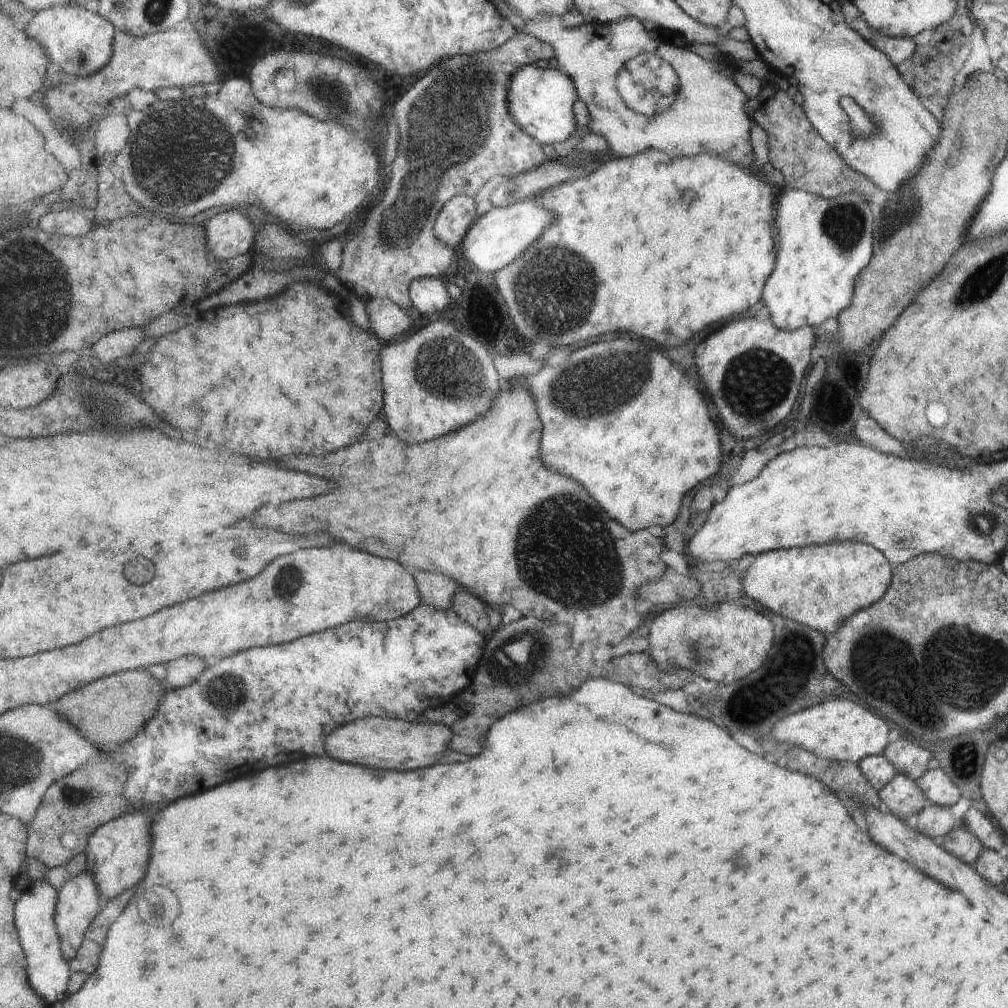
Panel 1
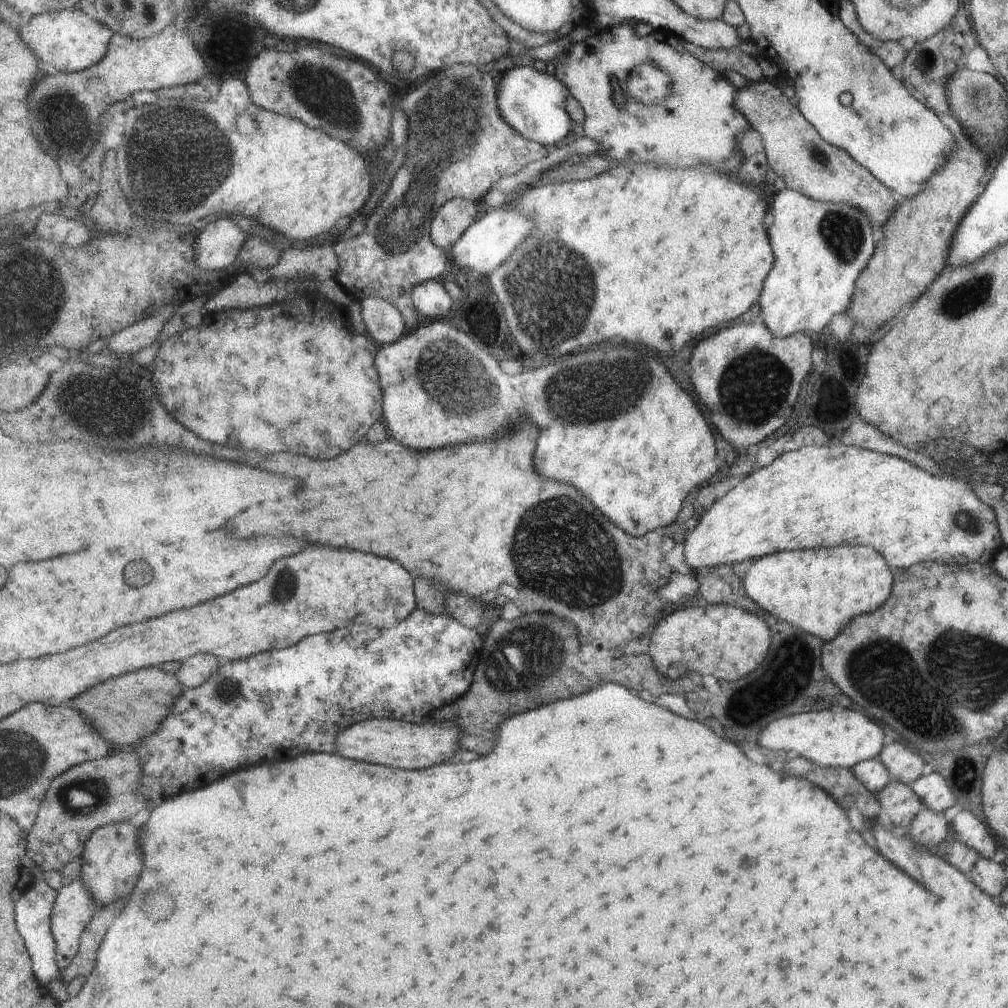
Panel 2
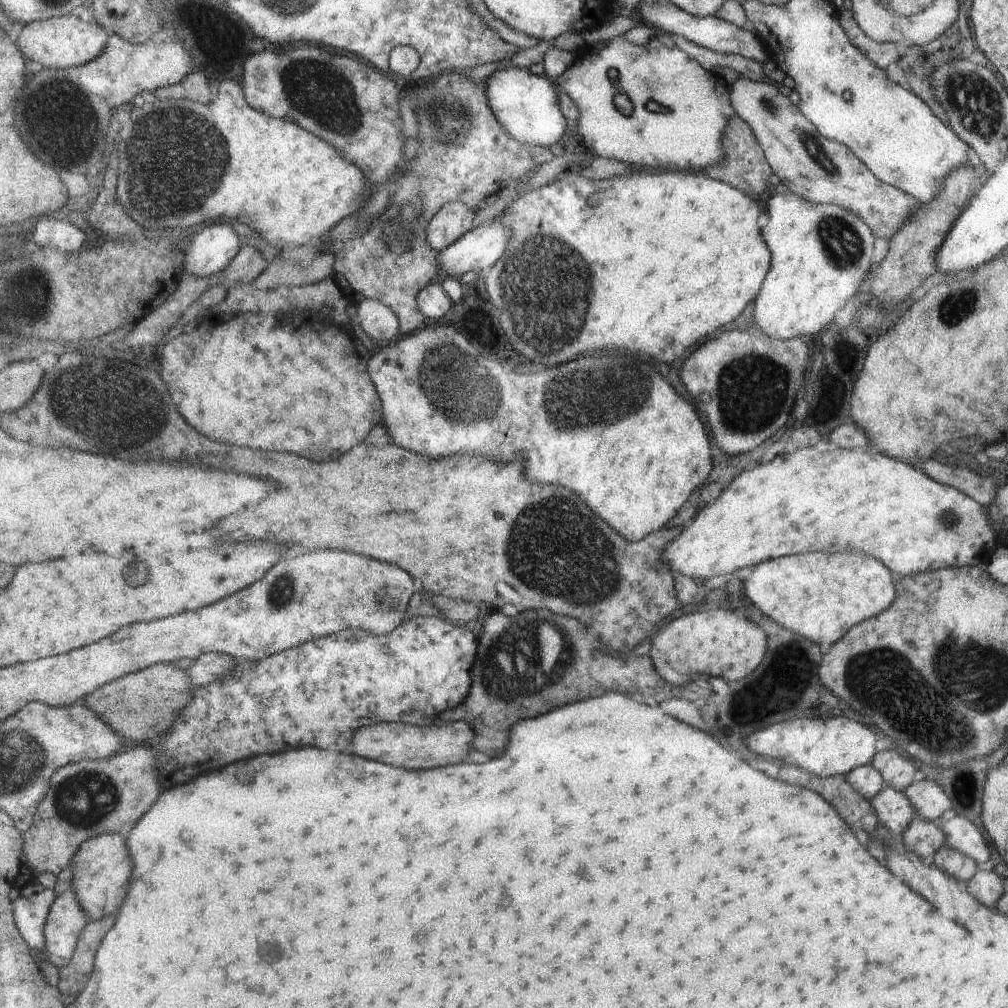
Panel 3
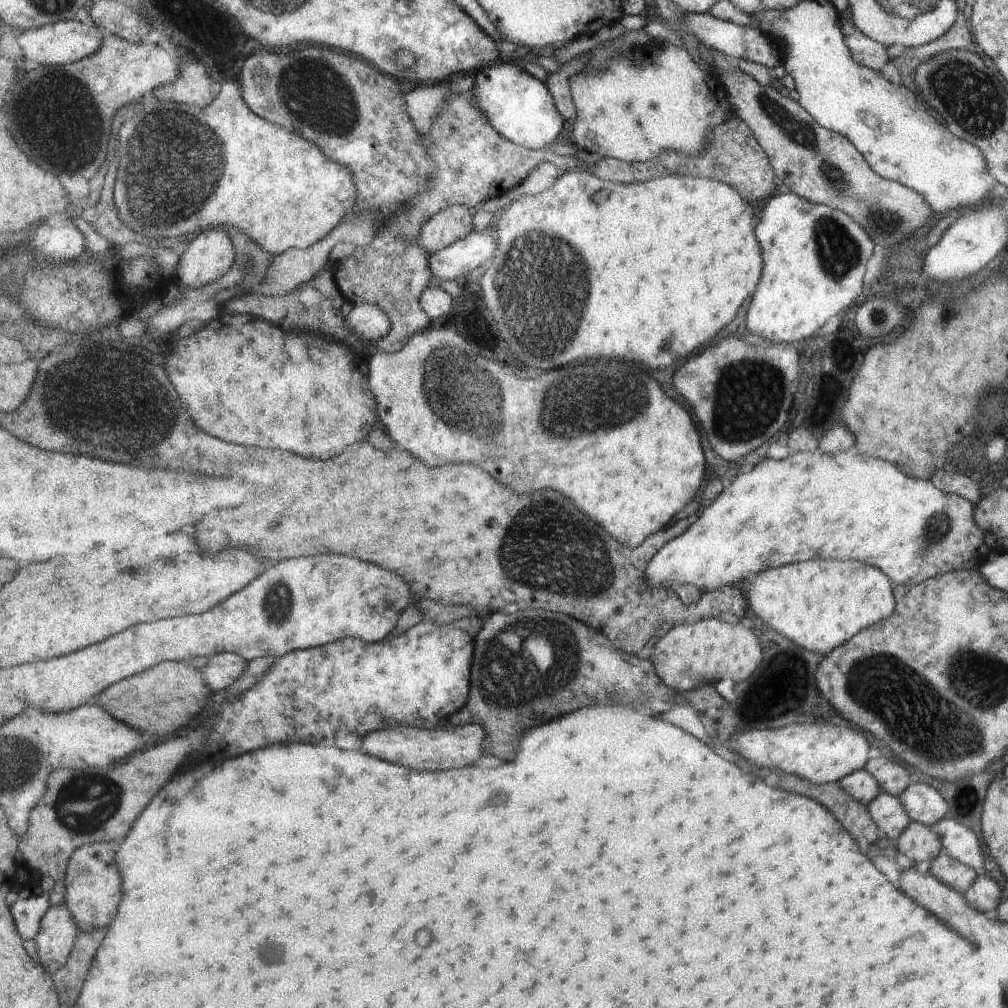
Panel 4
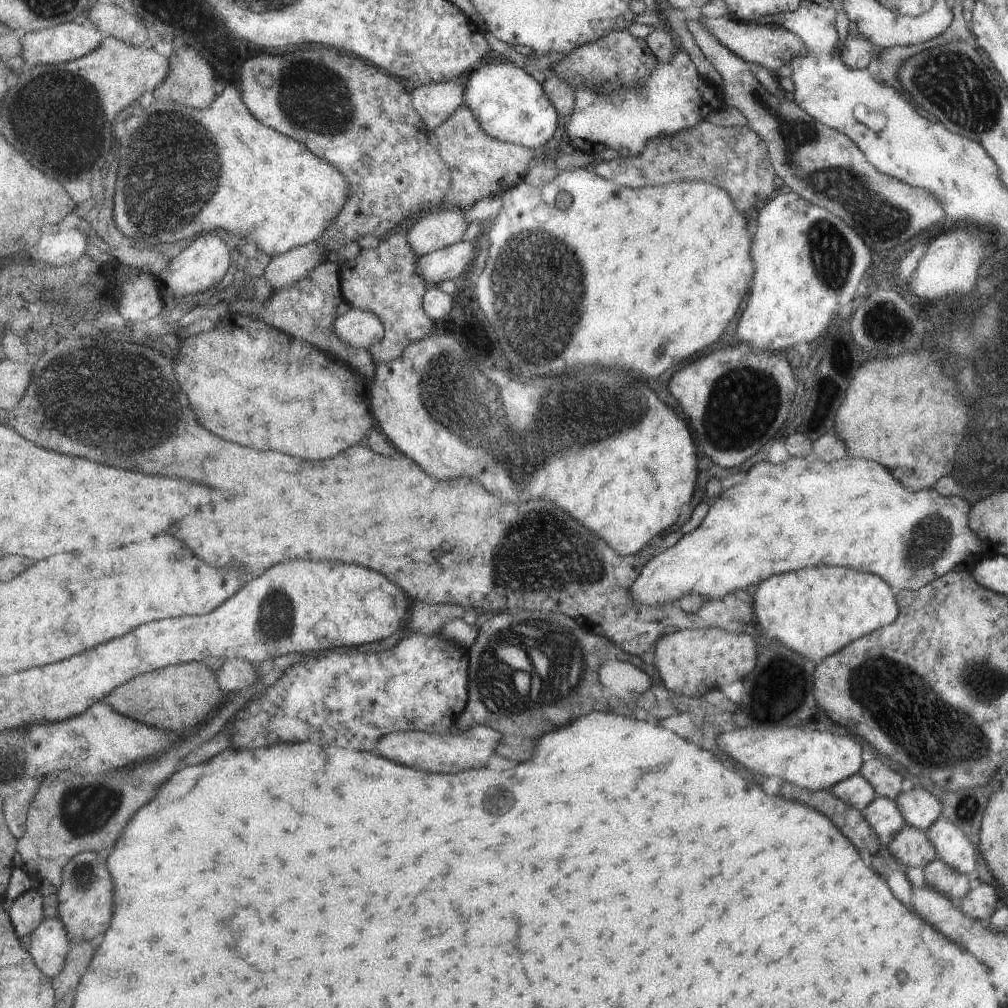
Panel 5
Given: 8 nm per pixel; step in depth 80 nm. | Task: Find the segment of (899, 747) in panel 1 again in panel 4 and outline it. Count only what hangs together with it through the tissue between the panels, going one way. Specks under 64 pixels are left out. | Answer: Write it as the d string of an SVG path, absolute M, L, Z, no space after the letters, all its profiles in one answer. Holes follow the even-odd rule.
M879 755L867 759L863 769L875 779L879 793L898 797L908 786L909 776L905 768L891 762L889 758Z

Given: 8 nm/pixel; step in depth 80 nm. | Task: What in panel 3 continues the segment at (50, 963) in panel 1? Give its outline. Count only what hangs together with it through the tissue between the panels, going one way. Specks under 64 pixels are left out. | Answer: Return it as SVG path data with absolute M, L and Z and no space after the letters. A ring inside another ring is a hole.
M38 884L20 890L19 896L13 901L15 920L21 934L29 943L31 950L35 951L37 954L41 953L42 955L40 957L47 960L48 953L46 952L44 928L55 899L55 892Z

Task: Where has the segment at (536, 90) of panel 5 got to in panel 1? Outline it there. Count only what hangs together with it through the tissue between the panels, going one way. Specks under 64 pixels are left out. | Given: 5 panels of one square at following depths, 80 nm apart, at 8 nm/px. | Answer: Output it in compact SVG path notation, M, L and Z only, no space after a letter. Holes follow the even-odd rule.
M527 65L516 70L510 82L510 91L508 92L508 109L512 113L514 120L520 127L539 141L541 144L555 144L567 140L571 134L575 135L577 128L576 104L580 101L576 83L569 75L561 72L559 68L550 65L547 69L541 69L535 66Z

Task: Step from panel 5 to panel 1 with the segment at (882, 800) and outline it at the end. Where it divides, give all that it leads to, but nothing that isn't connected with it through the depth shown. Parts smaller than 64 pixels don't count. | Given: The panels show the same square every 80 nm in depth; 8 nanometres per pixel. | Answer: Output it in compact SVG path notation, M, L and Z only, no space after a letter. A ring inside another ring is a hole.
M895 773L894 777L878 790L889 813L907 823L929 802L923 796L916 781Z

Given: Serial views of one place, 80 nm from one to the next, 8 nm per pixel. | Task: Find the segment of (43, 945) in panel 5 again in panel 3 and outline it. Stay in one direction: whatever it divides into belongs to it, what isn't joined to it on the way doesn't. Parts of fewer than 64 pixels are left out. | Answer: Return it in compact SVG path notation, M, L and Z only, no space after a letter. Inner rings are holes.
M74 890L55 899L44 928L46 952L53 965L61 968L71 964L81 933L88 924L89 918Z

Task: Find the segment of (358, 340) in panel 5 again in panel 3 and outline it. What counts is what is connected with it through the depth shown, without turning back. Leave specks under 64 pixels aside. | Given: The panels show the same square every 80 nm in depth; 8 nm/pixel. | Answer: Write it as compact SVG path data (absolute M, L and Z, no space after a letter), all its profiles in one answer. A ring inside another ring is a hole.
M363 299L357 306L360 327L375 343L382 347L399 339L399 319L384 302Z

